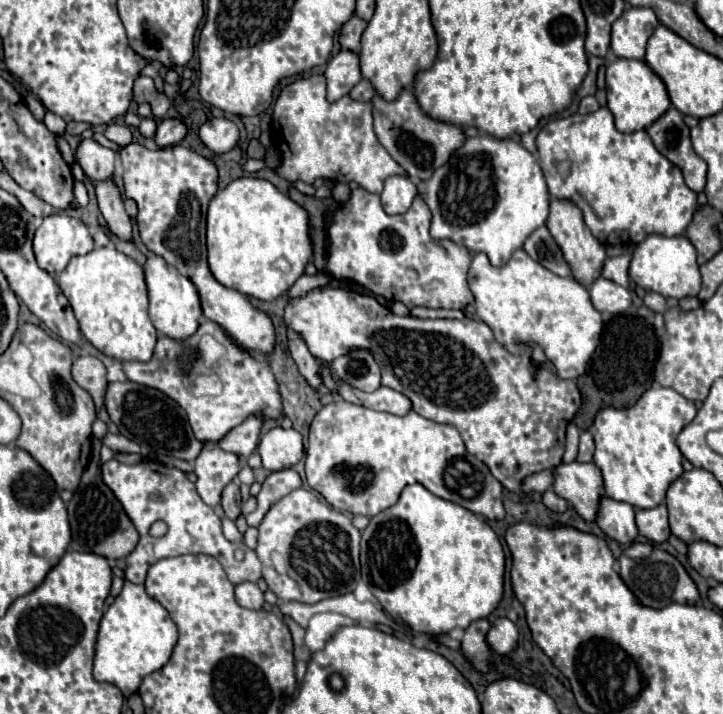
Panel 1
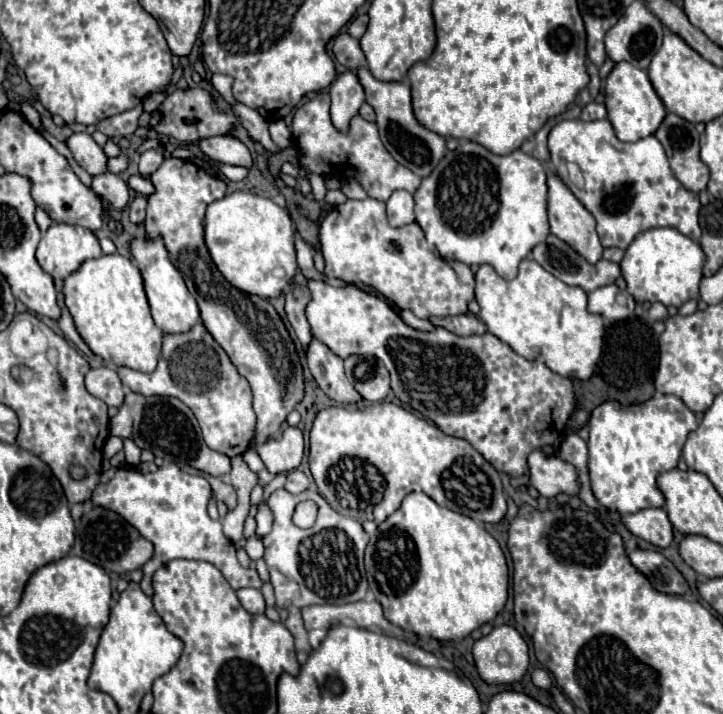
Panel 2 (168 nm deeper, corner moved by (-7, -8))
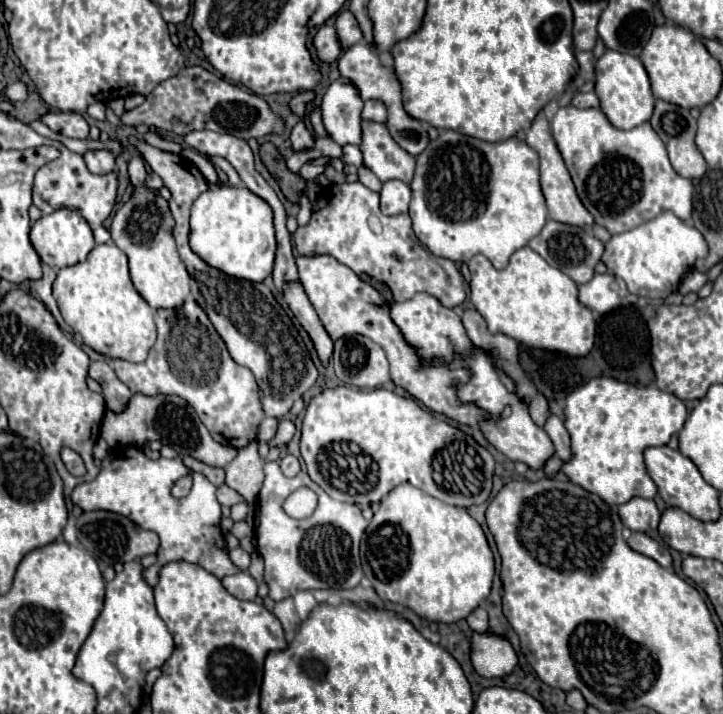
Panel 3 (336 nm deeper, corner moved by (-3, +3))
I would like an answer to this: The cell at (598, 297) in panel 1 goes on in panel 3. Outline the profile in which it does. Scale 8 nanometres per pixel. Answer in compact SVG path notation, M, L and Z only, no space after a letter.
M594 275L588 283L584 283L584 285L578 287L578 299L580 299L586 307L590 307L592 311L596 311L596 313L608 313L608 311L620 307L624 295L626 295L624 285L622 285L622 291L620 291L620 287L618 287L618 283L616 283L616 277L612 277L612 275Z

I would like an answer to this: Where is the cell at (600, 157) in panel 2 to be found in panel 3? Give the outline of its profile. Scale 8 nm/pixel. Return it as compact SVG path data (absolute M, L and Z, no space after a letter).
M568 105L560 107L554 113L550 127L556 147L562 153L564 163L572 175L580 201L592 213L594 221L608 233L624 233L628 229L634 229L636 225L642 225L644 221L650 221L652 217L658 217L664 211L672 211L680 221L690 221L694 185L690 179L680 177L672 169L666 147L650 123L642 123L630 131L620 131L606 119L602 109L578 109L574 105Z

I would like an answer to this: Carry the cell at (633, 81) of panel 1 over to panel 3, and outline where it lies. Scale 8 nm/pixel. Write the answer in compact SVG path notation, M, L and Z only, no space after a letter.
M608 49L596 61L596 95L600 99L600 107L608 121L616 129L632 129L646 121L650 121L654 111L654 97L650 91L650 81L646 69L638 57L616 53Z

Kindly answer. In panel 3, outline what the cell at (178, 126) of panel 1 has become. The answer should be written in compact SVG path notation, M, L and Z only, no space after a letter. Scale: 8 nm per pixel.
M140 153L132 155L128 173L134 185L134 195L114 215L110 235L114 243L128 255L132 283L144 301L152 309L178 309L190 295L190 277L176 253L176 243L172 237L174 219L168 211L168 203L156 203L156 195L142 187L146 179L146 163Z

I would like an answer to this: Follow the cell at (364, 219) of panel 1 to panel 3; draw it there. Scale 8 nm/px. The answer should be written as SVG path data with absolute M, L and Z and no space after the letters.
M360 181L326 187L324 195L314 203L310 223L296 229L294 245L298 255L330 255L350 267L356 275L366 273L386 283L396 301L408 301L416 293L428 293L444 307L454 309L466 299L464 279L454 261L436 259L420 245L412 231L410 215L382 215L378 193L364 187Z

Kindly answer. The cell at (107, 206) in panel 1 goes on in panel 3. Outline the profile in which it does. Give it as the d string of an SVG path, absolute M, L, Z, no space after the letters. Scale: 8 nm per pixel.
M88 151L88 153L84 153L84 161L86 161L88 169L96 175L114 171L114 157L110 151Z

